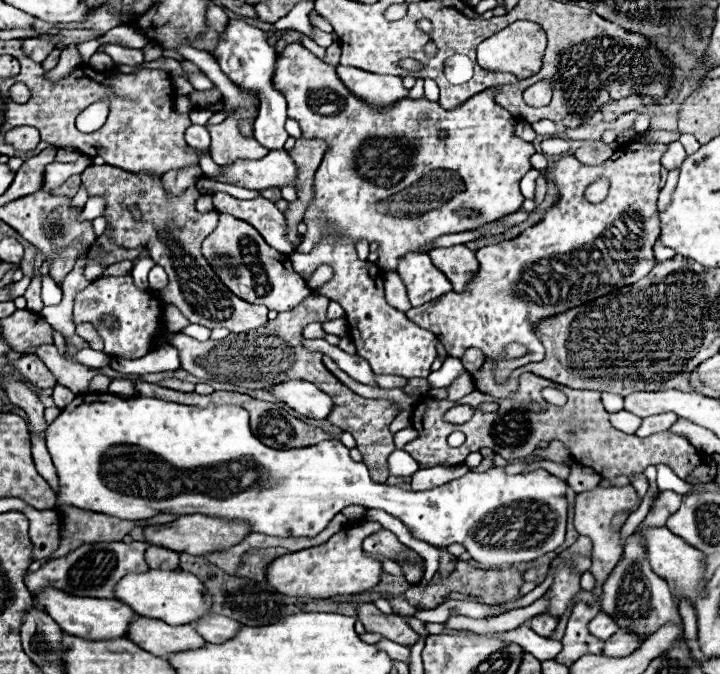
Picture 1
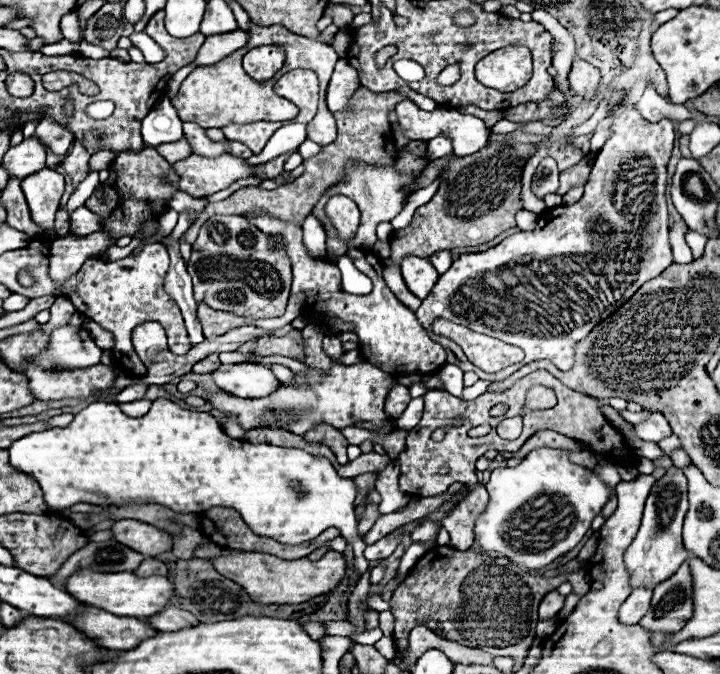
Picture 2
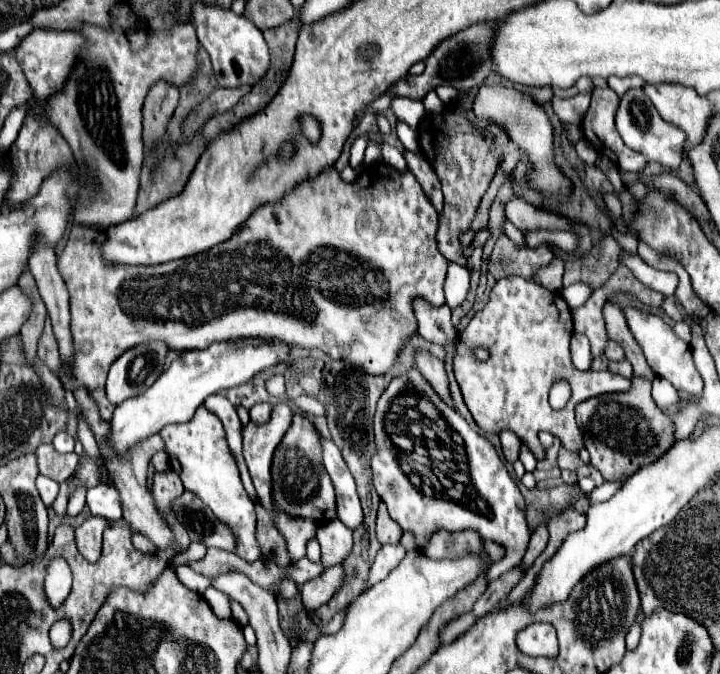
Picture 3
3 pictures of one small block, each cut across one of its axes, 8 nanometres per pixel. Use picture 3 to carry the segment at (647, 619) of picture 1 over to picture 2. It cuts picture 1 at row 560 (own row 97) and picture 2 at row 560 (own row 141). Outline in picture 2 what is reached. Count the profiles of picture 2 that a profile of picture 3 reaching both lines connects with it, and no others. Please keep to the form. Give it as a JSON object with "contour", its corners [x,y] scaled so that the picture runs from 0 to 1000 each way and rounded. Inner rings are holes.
{"contour":[[[933,691],[906,724],[889,786],[878,807],[867,819],[867,837],[875,852],[875,869],[878,872],[911,872],[919,861],[928,861],[944,843],[950,831],[956,831],[956,819],[947,810],[947,774],[956,760],[956,721],[953,721],[953,706],[947,703],[944,694]]]}

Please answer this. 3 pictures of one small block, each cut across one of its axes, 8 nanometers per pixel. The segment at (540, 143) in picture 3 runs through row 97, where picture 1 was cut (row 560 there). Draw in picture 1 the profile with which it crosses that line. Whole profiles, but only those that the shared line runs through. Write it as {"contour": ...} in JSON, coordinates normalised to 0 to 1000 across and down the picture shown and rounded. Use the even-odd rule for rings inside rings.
{"contour":[[[108,585],[92,605],[86,605],[86,611],[81,614],[81,620],[67,632],[64,638],[64,662],[67,671],[72,674],[78,700],[81,700],[81,712],[83,712],[83,730],[81,730],[81,742],[89,748],[100,748],[117,757],[128,757],[128,760],[142,760],[150,766],[161,766],[161,769],[172,769],[172,772],[203,772],[211,769],[217,763],[286,763],[286,766],[306,766],[306,769],[328,769],[328,772],[344,772],[350,777],[353,789],[367,789],[372,795],[389,795],[389,798],[408,798],[408,795],[439,795],[450,786],[450,780],[456,780],[456,774],[478,754],[478,751],[506,751],[506,754],[525,754],[533,757],[550,769],[556,769],[569,789],[575,792],[575,798],[589,801],[600,810],[622,810],[622,807],[644,807],[647,816],[653,819],[653,825],[661,834],[669,834],[672,840],[681,843],[703,843],[711,840],[717,834],[736,834],[758,819],[772,816],[781,804],[783,804],[783,789],[786,789],[786,715],[761,703],[758,697],[739,697],[733,703],[703,703],[697,694],[681,694],[678,700],[661,703],[661,700],[650,700],[636,712],[628,712],[622,718],[614,718],[608,724],[597,724],[597,727],[558,727],[553,721],[539,721],[539,718],[525,718],[514,709],[511,694],[503,685],[492,685],[486,682],[483,665],[472,656],[472,653],[450,653],[442,662],[425,662],[425,665],[408,665],[408,668],[381,668],[372,665],[369,659],[361,659],[361,653],[356,653],[356,647],[347,641],[344,635],[344,611],[333,602],[300,602],[300,605],[275,605],[275,602],[256,602],[256,599],[242,599],[242,596],[228,596],[219,591],[206,591],[206,588],[186,588],[186,591],[167,591],[161,585],[147,585],[147,591],[158,591],[158,593],[144,593],[144,596],[128,596],[133,593],[136,585]]]}

